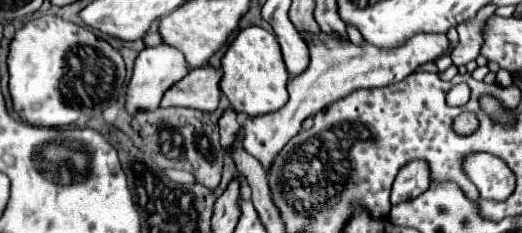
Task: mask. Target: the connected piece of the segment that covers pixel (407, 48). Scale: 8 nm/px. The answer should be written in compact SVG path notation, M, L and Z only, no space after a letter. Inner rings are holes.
M323 33L319 37L307 37L307 39L309 39L311 63L301 75L289 79L287 83L289 101L273 113L249 117L243 121L243 131L245 131L243 147L247 153L257 157L265 169L269 169L273 157L281 151L281 147L285 147L285 143L299 133L301 123L307 117L315 115L317 111L325 109L333 101L349 95L359 87L385 87L399 83L419 65L441 57L441 53L449 47L445 35L427 35L427 33L411 37L407 43L403 43L397 49L377 49L369 43L357 47L353 43L339 39L337 35L323 35ZM321 43L323 43L323 51L321 51Z

